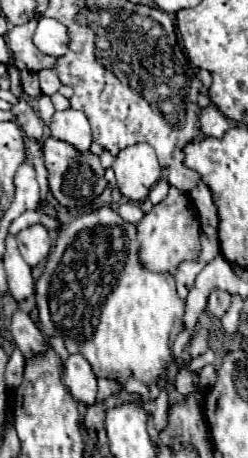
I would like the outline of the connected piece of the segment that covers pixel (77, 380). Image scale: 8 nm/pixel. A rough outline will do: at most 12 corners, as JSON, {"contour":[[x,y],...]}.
{"contour":[[82,354],[64,362],[62,382],[74,400],[96,402],[96,376]]}

